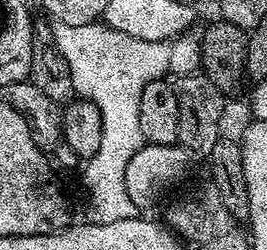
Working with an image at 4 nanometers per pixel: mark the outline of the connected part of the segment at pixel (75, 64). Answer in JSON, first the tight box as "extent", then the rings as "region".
{"extent":[51,21,170,223],"region":[[[55,21],[51,32],[61,56],[68,62],[75,93],[97,106],[103,123],[100,147],[82,170],[92,198],[91,219],[95,223],[102,223],[137,216],[137,206],[126,192],[125,174],[128,163],[145,143],[143,131],[140,130],[140,97],[144,86],[163,79],[169,73],[170,42],[148,42],[134,38],[104,22],[68,26],[67,23]]]}

